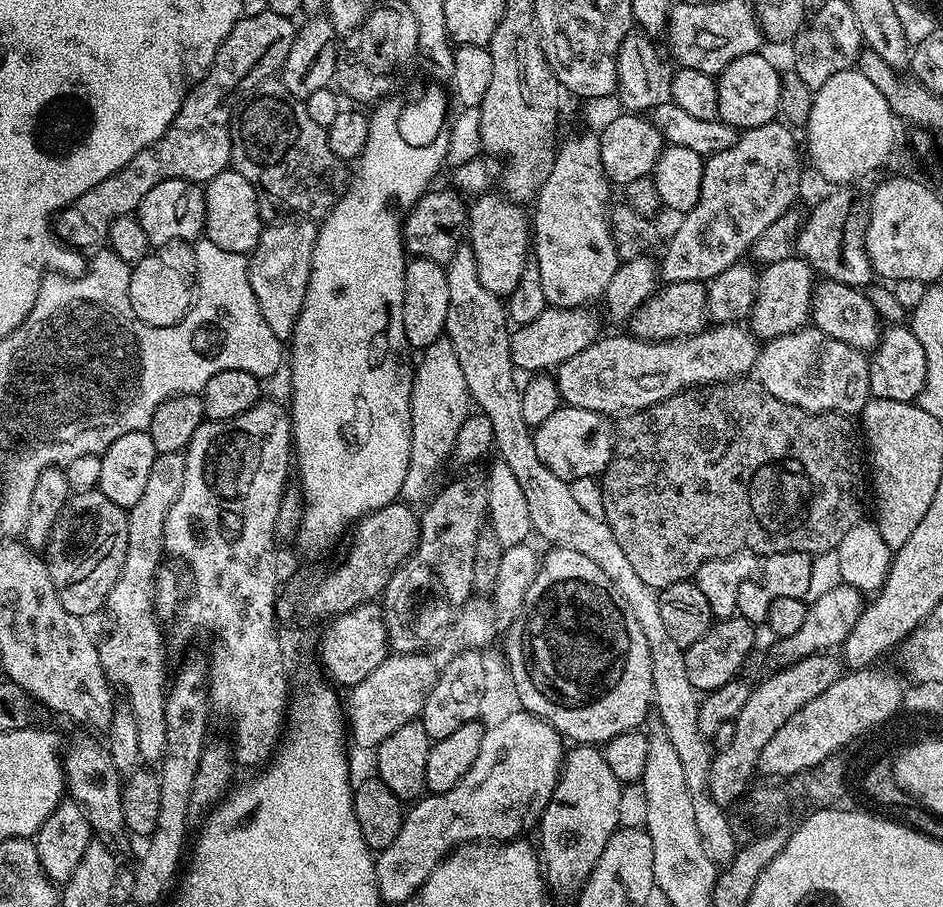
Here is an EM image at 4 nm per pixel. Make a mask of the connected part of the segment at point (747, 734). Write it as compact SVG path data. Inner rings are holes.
M817 654L801 660L791 661L787 666L780 666L773 676L768 676L757 688L753 687L746 698L746 706L742 706L734 721L734 738L730 746L719 749L713 755L708 779L708 793L721 806L731 806L748 792L753 783L752 775L757 775L760 755L766 742L778 734L778 726L786 722L810 702L810 698L818 698L822 690L834 686L842 675L842 660L836 654Z

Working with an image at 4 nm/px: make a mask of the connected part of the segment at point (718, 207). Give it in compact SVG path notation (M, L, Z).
M778 120L765 126L747 128L737 135L736 141L726 150L705 159L698 202L681 217L682 222L658 264L659 277L665 283L711 280L722 270L739 263L751 249L758 235L797 203L802 172L796 140L792 133L793 129L789 125Z

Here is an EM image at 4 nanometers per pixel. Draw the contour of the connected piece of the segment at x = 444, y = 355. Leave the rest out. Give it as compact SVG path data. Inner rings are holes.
M446 338L438 339L423 349L421 356L424 357L420 364L418 360L412 377L410 466L406 470L406 482L402 482L400 491L400 496L408 502L424 502L433 495L437 487L436 475L439 474L444 459L453 455L458 430L462 430L462 422L466 422L470 414L466 378L462 375L462 366L458 366L458 357L454 355L452 343Z

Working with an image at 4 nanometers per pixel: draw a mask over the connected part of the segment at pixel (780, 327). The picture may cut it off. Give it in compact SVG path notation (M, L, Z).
M795 255L787 256L782 262L767 265L759 273L752 313L746 321L747 327L757 341L767 342L805 327L810 320L813 287L814 273L811 266Z

